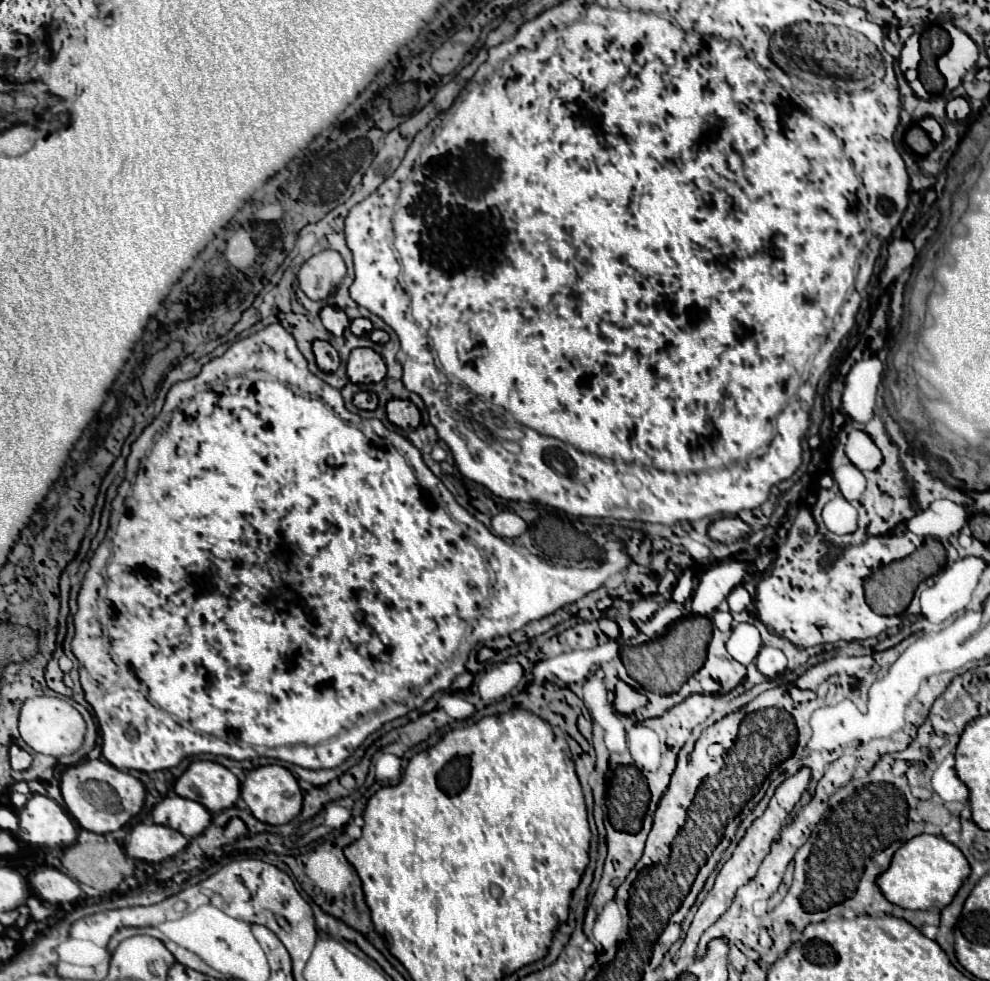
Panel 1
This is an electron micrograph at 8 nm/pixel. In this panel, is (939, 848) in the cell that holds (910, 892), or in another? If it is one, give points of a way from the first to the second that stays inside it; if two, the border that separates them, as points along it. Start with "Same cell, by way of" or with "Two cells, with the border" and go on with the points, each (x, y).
Same cell, by way of (932, 876)

